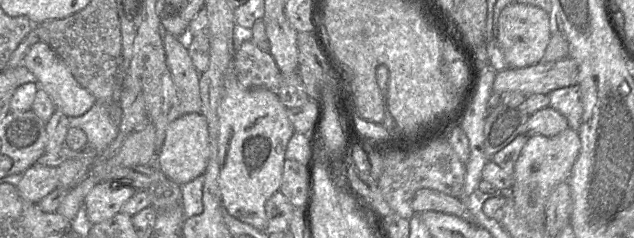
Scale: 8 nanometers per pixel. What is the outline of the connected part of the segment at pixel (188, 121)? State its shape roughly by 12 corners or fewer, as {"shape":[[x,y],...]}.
{"shape":[[201,113],[167,127],[156,165],[181,186],[202,175],[208,159]]}

